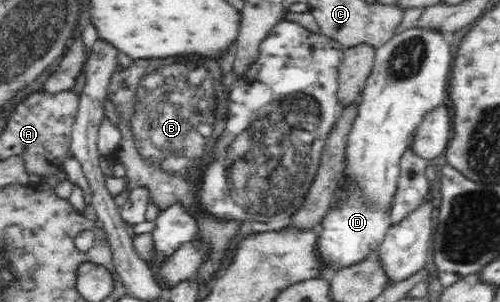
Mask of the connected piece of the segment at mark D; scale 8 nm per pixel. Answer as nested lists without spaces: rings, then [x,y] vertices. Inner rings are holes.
[[[409,28],[401,34],[393,35],[376,50],[375,65],[358,100],[357,116],[353,122],[349,145],[346,146],[343,177],[347,179],[347,186],[343,190],[337,188],[332,208],[318,224],[322,226],[322,230],[317,250],[320,252],[321,262],[325,263],[325,273],[322,277],[329,278],[329,274],[360,263],[373,252],[377,252],[389,227],[393,225],[391,210],[398,187],[401,157],[411,146],[412,137],[425,115],[445,105],[453,60],[449,45],[443,40],[443,32],[435,31],[433,28]]]

